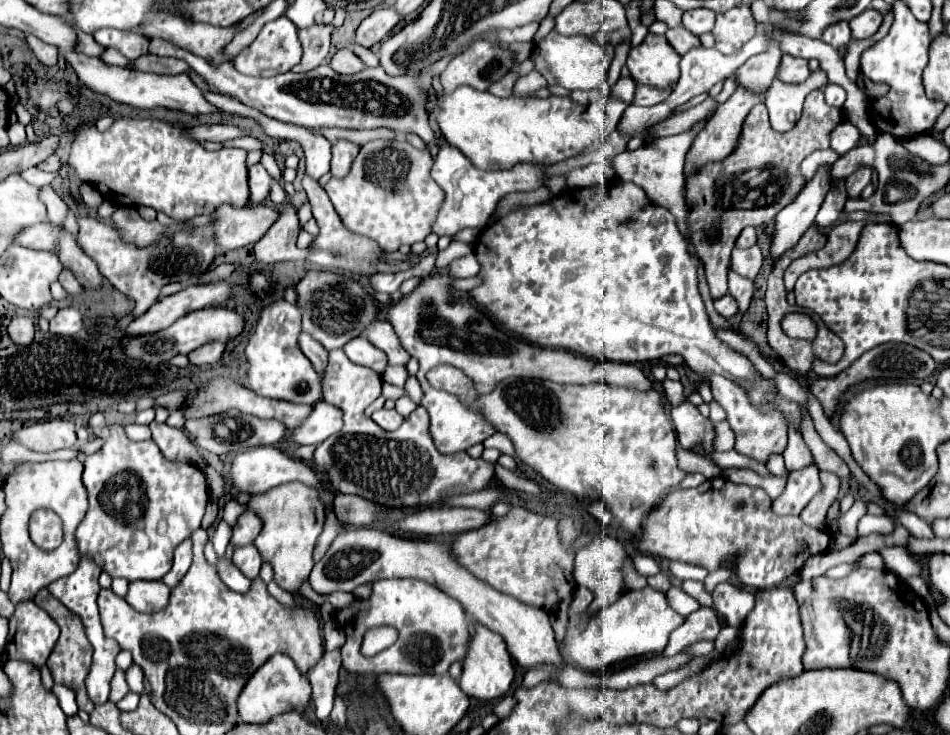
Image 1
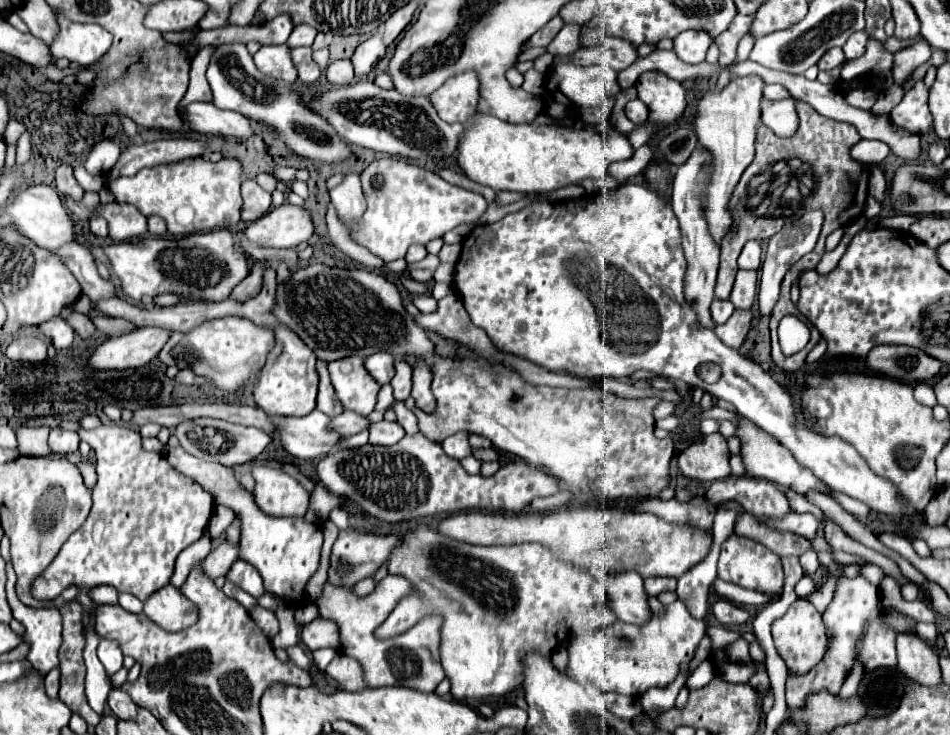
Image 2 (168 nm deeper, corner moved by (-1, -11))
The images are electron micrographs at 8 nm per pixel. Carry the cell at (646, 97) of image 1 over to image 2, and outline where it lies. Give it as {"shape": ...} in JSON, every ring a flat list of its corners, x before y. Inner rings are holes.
{"shape":[[640,99,630,101,630,103,626,105,624,113,626,113,626,117,628,117,630,121,634,121,634,123,644,123,644,121,648,119,648,109,644,107,644,103,642,103]]}

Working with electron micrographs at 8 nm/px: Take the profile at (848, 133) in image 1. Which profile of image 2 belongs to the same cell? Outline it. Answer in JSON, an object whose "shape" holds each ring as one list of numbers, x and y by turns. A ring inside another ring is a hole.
{"shape":[[864,139,850,149,850,155,854,159,858,159,862,163,870,161,870,165,882,163,888,157,888,153,890,153,890,149,888,149,886,143,882,143,882,141,864,141]]}

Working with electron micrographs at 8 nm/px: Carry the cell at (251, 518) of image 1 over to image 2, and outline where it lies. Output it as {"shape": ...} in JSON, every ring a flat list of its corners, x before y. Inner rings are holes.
{"shape":[[222,543,220,547,216,547,202,563,202,573,208,577,208,579,216,579,220,575,226,575,226,571,230,569,230,565,238,559,238,545,230,545,230,543]]}

